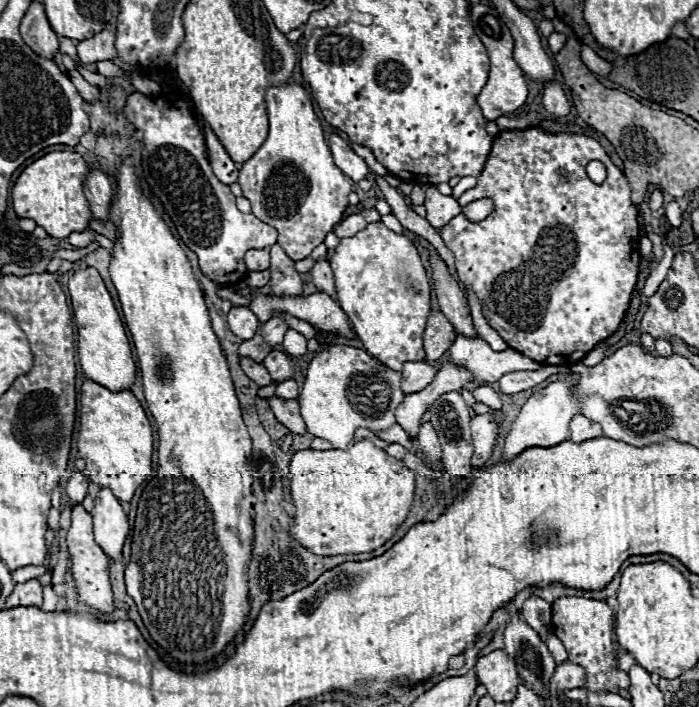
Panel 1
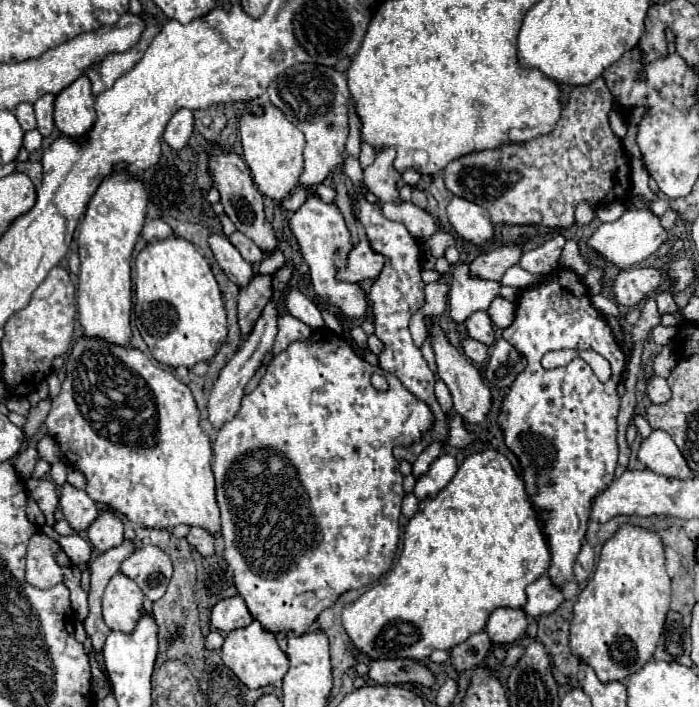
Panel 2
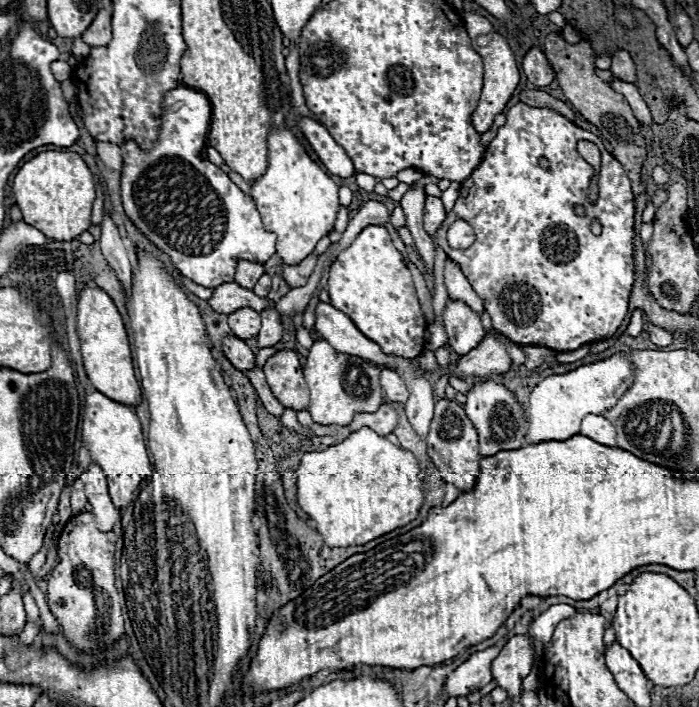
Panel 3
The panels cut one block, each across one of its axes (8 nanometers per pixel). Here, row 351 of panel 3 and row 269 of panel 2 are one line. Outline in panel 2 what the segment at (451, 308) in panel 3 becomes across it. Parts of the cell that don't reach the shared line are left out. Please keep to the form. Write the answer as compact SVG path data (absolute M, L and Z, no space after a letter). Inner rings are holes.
M468 262L454 264L452 288L450 288L450 298L448 298L450 318L454 322L462 324L472 312L488 310L488 306L496 294L514 302L514 292L518 292L518 288L498 286L498 282L474 276L470 272Z

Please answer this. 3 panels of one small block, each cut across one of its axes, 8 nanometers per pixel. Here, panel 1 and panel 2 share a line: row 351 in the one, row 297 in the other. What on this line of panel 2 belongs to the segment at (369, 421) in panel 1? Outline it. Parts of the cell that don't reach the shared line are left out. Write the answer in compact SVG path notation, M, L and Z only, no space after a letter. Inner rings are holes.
M310 196L302 208L298 212L294 212L294 216L290 218L290 228L300 244L300 252L304 256L304 260L310 266L310 276L312 276L312 288L314 292L328 304L338 306L346 316L352 318L364 318L368 312L368 300L364 296L364 292L360 290L358 284L346 284L346 282L338 282L334 278L336 270L346 264L346 256L352 248L350 242L350 232L338 212L338 208L334 204L324 204L320 202L316 196Z

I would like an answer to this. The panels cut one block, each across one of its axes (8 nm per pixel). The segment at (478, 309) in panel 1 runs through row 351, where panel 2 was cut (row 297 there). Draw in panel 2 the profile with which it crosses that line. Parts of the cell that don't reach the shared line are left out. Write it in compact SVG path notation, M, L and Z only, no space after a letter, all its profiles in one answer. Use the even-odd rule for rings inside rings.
M496 296L488 308L488 316L498 328L506 328L506 324L510 324L510 316L514 316L514 304L502 296Z

